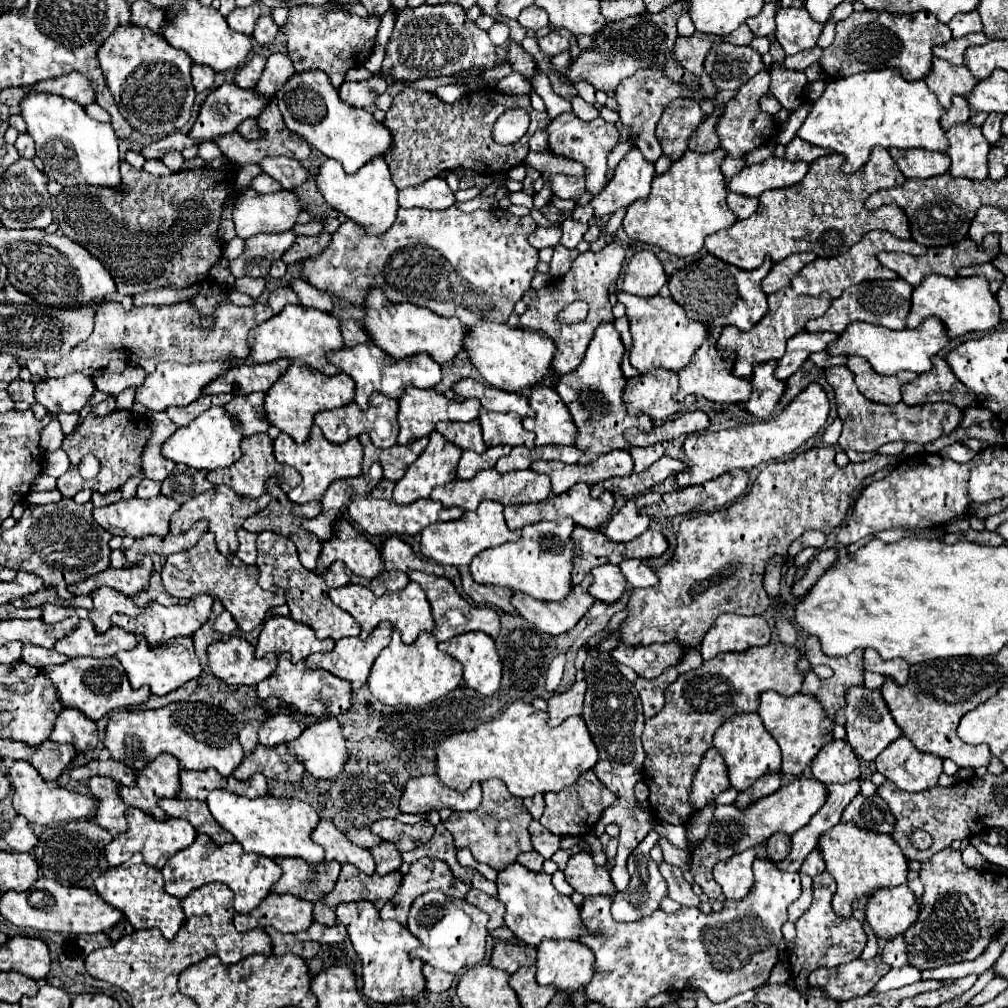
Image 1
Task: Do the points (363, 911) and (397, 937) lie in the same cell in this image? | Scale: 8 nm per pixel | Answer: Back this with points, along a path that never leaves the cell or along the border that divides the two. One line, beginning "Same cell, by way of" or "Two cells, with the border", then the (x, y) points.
Same cell, by way of (375, 931)

